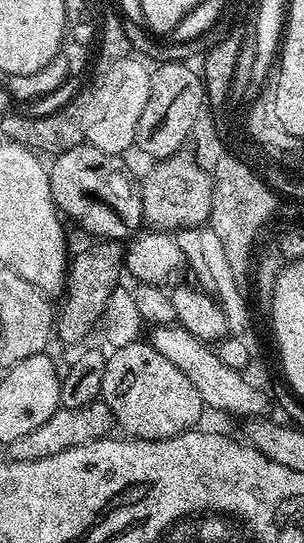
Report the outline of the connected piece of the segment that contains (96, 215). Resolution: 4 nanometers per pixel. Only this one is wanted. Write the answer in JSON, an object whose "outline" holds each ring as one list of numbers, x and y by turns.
{"outline":[[83,142,53,157,54,165,49,165,48,173,54,205,67,221,75,220,94,238,122,242,133,237,144,221,139,189,131,173,129,176,118,162,104,150]]}

